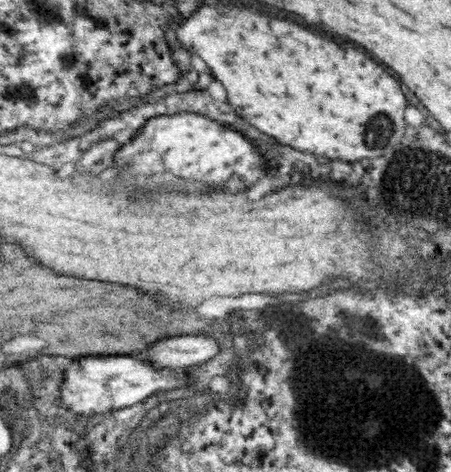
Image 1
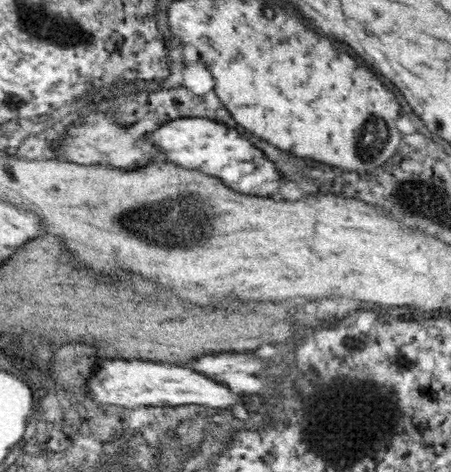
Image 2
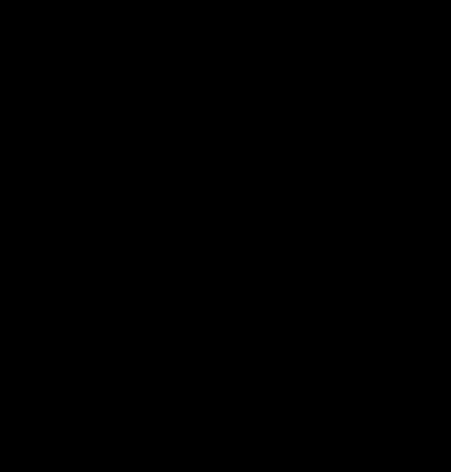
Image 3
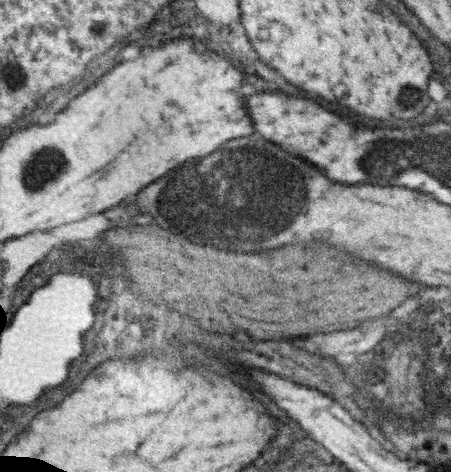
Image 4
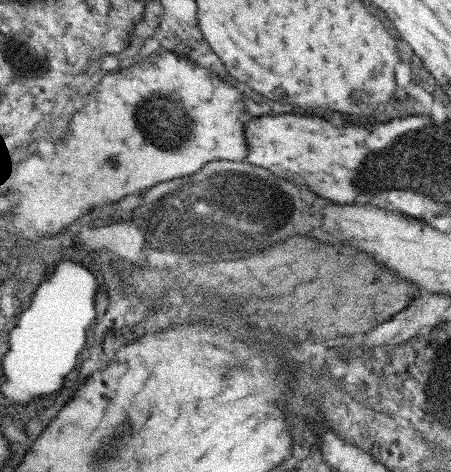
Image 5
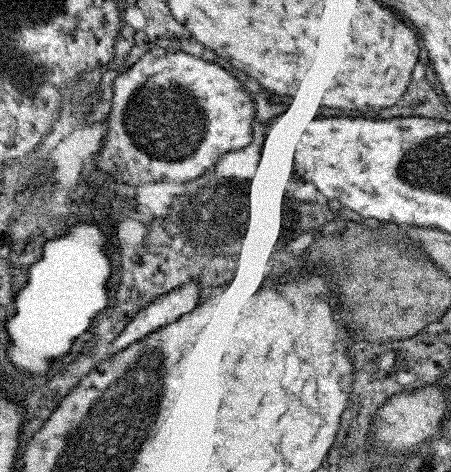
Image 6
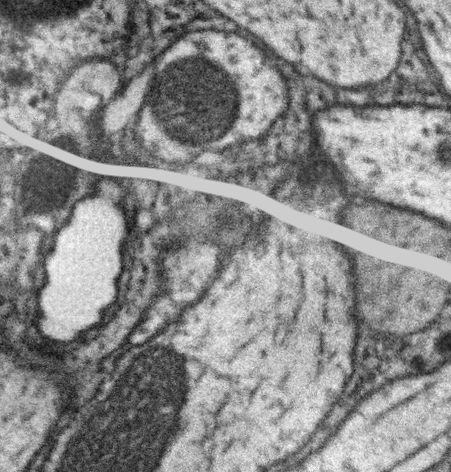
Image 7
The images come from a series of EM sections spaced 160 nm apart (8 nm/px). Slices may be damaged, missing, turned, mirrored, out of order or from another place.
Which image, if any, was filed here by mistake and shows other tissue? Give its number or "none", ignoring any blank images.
none

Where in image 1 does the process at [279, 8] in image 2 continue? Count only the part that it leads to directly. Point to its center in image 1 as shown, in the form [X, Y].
[291, 85]

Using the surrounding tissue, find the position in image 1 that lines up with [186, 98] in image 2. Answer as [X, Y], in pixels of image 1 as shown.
[194, 91]

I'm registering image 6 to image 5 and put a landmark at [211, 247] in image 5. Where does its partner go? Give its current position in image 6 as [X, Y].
[212, 251]

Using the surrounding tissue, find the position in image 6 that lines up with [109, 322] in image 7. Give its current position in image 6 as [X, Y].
[108, 310]

